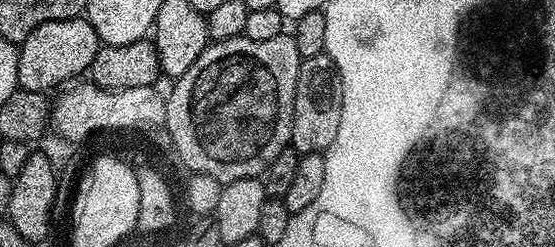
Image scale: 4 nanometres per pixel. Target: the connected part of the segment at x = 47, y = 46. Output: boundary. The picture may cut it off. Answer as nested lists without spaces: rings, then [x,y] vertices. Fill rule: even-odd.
[[[83,16],[69,20],[49,20],[49,24],[33,28],[33,32],[29,32],[27,39],[18,47],[19,86],[25,90],[51,92],[54,86],[62,87],[75,80],[70,78],[75,78],[78,74],[86,75],[100,45],[93,24]]]

